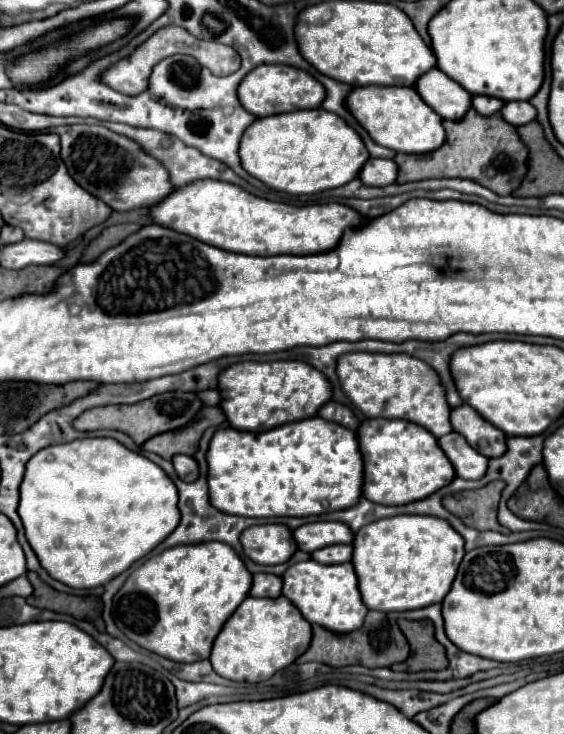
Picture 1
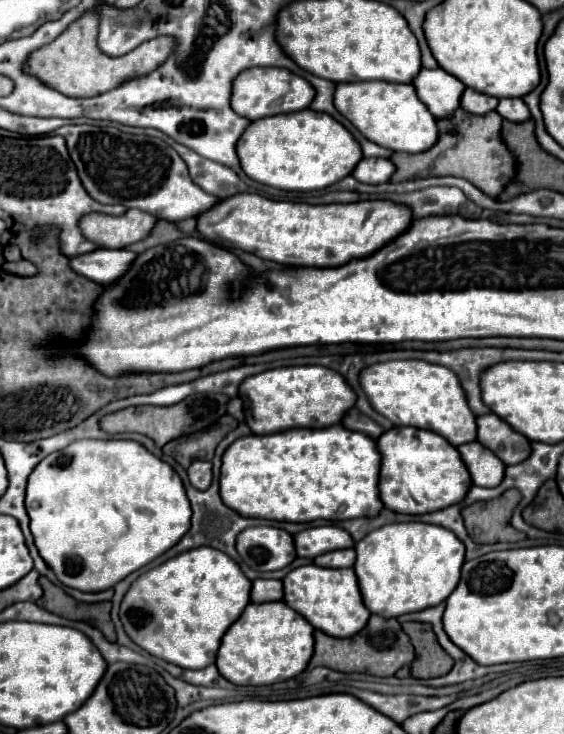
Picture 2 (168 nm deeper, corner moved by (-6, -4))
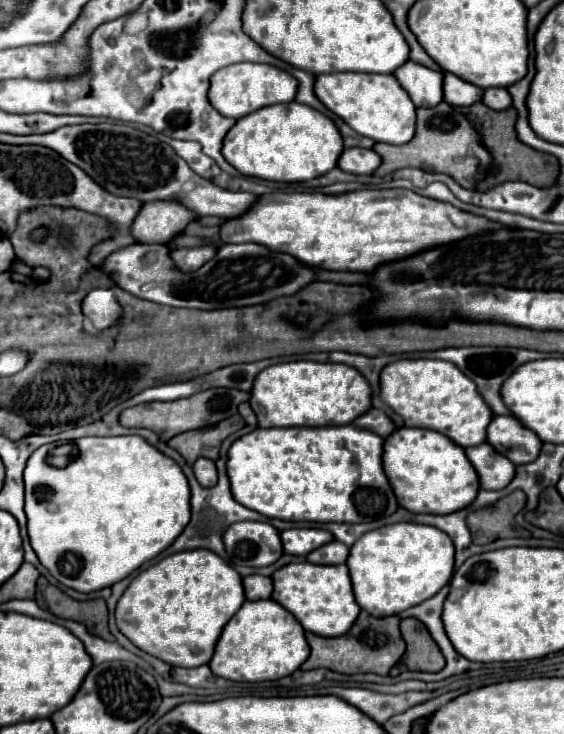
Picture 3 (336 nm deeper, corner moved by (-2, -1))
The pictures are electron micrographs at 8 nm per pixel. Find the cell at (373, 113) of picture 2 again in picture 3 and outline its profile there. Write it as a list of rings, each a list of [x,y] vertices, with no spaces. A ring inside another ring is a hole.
[[[322,74],[316,76],[314,92],[322,100],[322,104],[338,114],[350,128],[376,142],[406,144],[416,132],[416,106],[392,74]]]

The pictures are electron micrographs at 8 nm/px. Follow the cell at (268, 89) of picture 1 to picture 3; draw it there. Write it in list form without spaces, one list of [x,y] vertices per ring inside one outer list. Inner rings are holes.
[[[240,62],[240,64],[232,64],[226,66],[222,70],[218,70],[212,80],[210,80],[210,90],[208,90],[208,98],[212,102],[212,106],[228,118],[242,118],[246,114],[252,114],[264,106],[272,106],[272,104],[286,104],[292,102],[294,96],[298,92],[298,80],[292,78],[288,72],[276,68],[276,66],[268,66],[268,64],[252,64],[252,62]]]

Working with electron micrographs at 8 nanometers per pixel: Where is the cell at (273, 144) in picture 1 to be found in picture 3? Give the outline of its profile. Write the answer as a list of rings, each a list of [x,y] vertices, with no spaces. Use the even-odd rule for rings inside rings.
[[[288,102],[240,118],[226,134],[222,154],[244,176],[272,182],[304,182],[336,168],[342,150],[342,136],[328,116],[300,102]]]

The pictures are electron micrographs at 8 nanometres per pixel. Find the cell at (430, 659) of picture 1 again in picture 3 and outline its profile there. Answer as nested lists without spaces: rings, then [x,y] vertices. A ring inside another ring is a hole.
[[[404,618],[400,622],[402,638],[406,640],[406,654],[404,664],[408,670],[422,670],[422,672],[440,672],[446,666],[446,660],[432,640],[428,628],[416,618]]]

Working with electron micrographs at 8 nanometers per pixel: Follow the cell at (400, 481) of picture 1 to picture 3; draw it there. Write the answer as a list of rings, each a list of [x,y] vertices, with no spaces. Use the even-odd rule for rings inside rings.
[[[396,428],[384,440],[382,464],[398,504],[416,514],[450,514],[466,508],[480,488],[464,448],[450,442],[448,436],[426,428]]]

